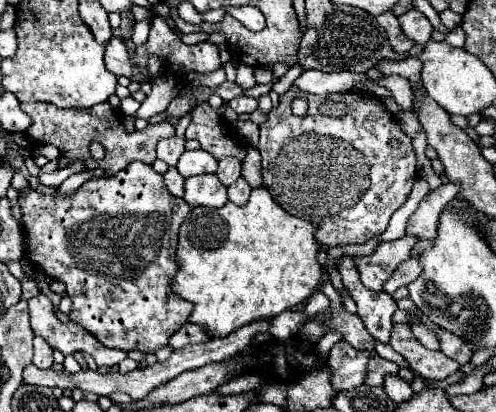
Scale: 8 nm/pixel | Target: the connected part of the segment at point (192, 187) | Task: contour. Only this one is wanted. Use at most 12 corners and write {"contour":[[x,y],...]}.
{"contour":[[214,173],[188,177],[190,207],[224,207],[226,187]]}

